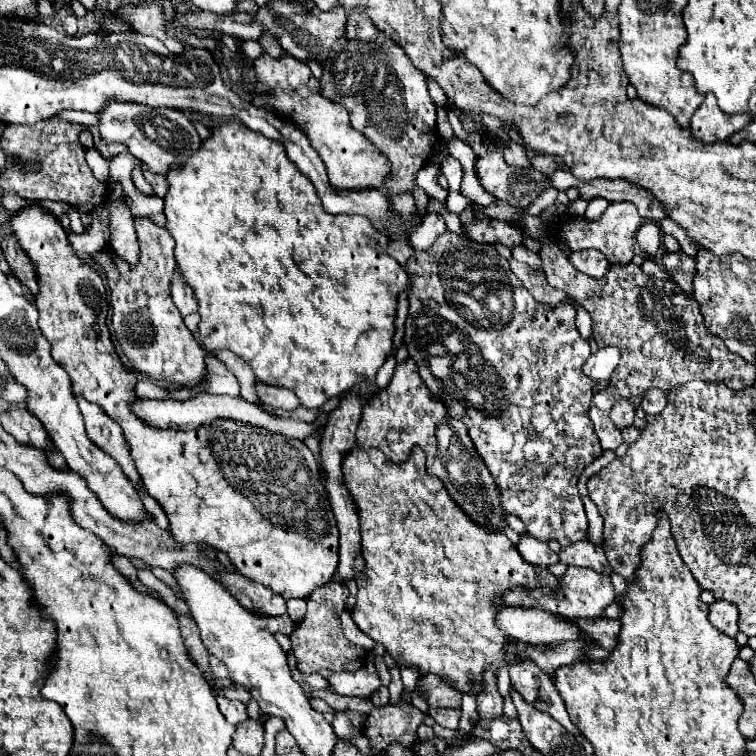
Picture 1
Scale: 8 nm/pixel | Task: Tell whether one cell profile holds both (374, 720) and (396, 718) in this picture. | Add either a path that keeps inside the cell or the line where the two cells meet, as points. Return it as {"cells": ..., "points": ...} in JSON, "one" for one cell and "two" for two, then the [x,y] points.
{"cells":"one","points":[[385,721]]}

